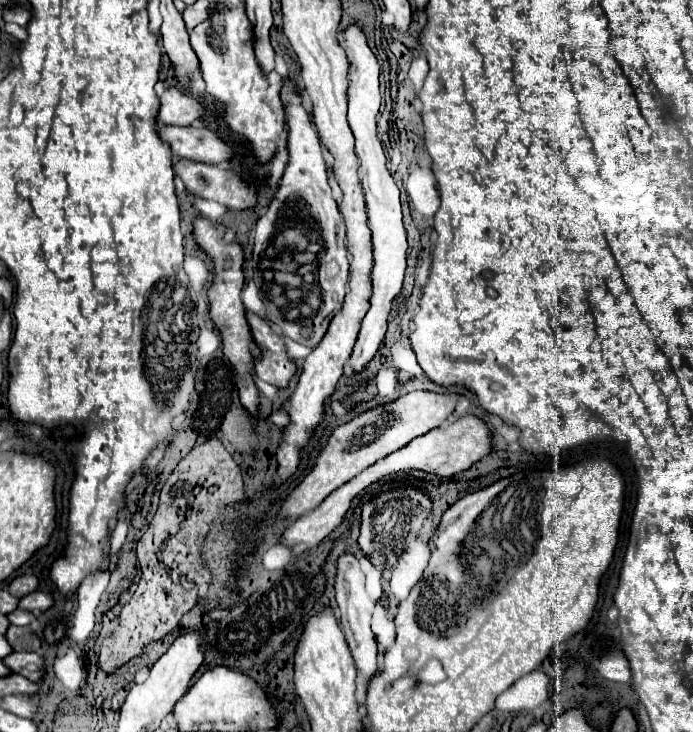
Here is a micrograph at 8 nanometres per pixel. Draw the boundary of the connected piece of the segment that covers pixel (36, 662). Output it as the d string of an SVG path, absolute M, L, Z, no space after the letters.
M13 652L11 656L7 656L7 660L3 658L3 662L15 672L15 674L23 674L25 678L33 680L33 682L41 682L45 678L45 658L41 654L35 652Z

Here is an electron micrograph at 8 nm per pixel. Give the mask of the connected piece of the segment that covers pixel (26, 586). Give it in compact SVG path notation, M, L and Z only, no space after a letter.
M23 574L23 576L17 576L17 578L9 584L9 592L11 592L15 598L23 598L23 596L35 592L35 590L37 590L37 584L39 584L39 580L37 580L35 576Z

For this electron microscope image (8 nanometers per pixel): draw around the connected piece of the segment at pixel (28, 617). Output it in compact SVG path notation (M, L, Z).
M15 610L15 612L11 612L7 618L9 618L9 622L15 624L15 626L27 626L27 624L31 624L31 622L35 620L35 616L33 616L31 612L25 612L25 610Z

